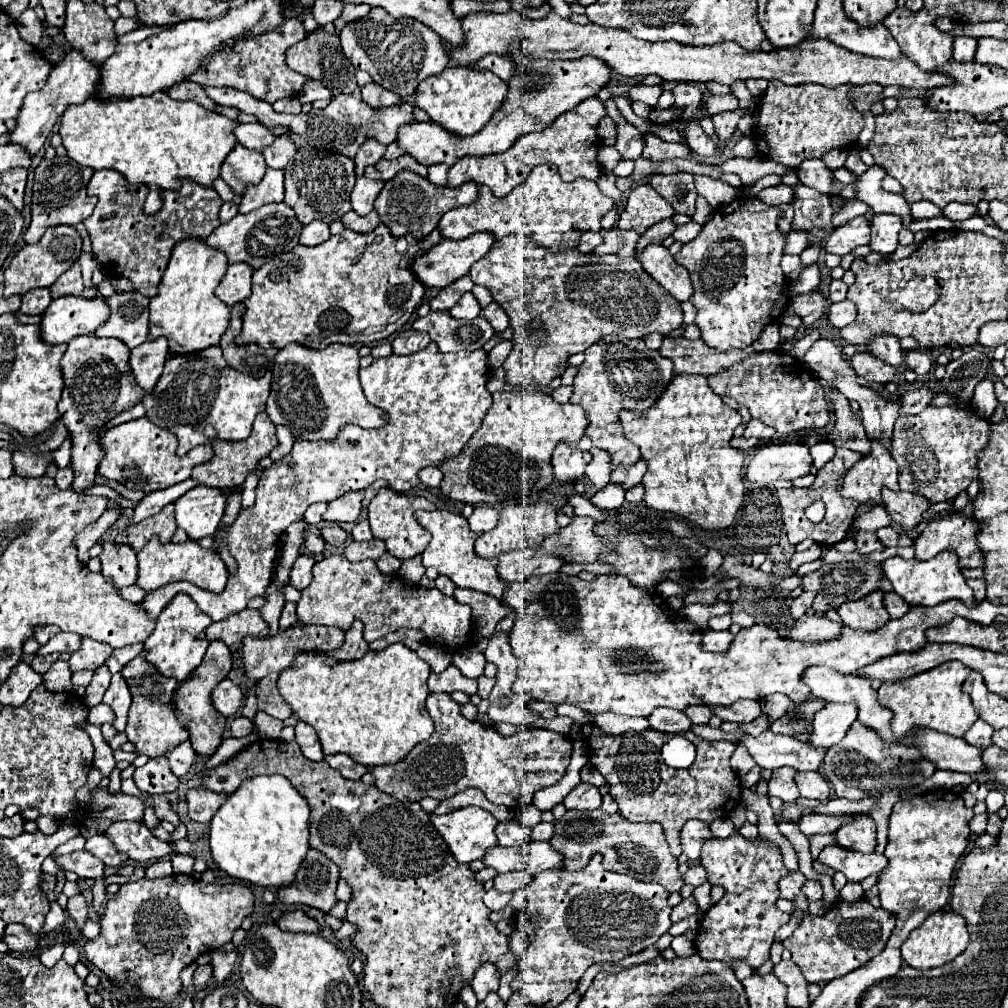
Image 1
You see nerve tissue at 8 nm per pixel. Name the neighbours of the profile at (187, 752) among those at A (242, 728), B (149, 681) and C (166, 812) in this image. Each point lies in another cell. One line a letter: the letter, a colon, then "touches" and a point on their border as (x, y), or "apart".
A: apart
B: touches (176, 746)
C: apart

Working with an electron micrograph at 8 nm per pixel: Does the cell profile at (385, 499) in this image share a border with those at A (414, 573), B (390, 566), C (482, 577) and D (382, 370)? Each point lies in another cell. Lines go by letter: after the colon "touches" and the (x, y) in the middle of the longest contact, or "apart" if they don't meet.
A: touches (411, 557)
B: touches (394, 556)
C: touches (423, 526)
D: touches (397, 491)

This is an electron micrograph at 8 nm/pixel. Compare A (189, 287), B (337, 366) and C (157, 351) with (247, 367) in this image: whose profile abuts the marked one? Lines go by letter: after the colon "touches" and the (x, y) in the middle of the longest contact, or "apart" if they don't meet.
A: touches (227, 327)
B: touches (274, 360)
C: apart

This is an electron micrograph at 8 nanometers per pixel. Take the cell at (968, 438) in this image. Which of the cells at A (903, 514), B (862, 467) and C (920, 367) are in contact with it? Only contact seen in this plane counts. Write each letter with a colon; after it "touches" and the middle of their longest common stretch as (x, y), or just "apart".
A: touches (914, 493)
B: touches (896, 465)
C: apart

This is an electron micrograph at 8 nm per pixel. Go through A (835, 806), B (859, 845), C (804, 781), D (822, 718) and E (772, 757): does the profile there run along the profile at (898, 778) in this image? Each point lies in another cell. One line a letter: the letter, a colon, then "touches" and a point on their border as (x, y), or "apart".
A: touches (858, 800)
B: touches (876, 830)
C: touches (828, 781)
D: touches (844, 736)
E: touches (823, 759)

